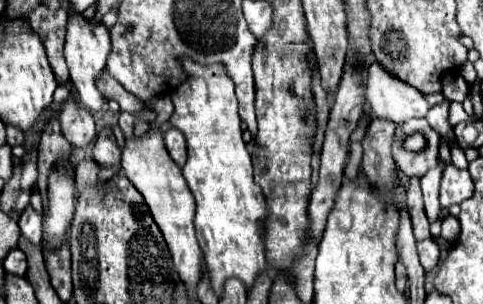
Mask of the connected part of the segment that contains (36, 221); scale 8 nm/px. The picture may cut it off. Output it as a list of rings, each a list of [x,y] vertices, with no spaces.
[[[26,206],[18,218],[20,232],[34,244],[42,240],[42,212],[36,212],[32,206]]]

